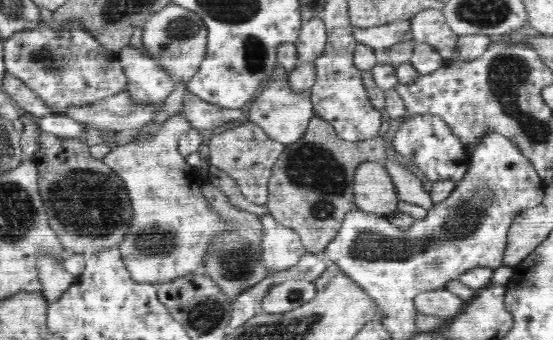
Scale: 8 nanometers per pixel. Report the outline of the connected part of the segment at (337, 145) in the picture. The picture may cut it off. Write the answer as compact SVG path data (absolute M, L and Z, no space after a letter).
M314 116L304 135L294 143L285 146L282 155L272 167L268 179L269 199L265 204L269 214L278 223L292 229L300 238L307 253L318 254L326 249L338 234L345 215L355 210L353 181L357 167L364 162L383 162L386 157L385 138L379 135L372 139L350 141L340 138L330 122Z

